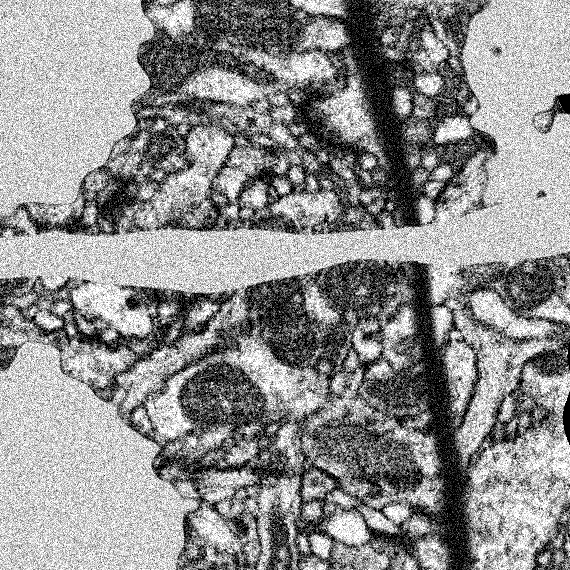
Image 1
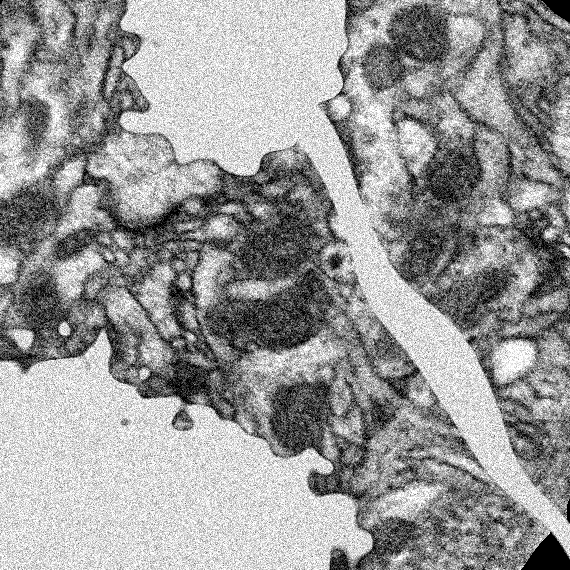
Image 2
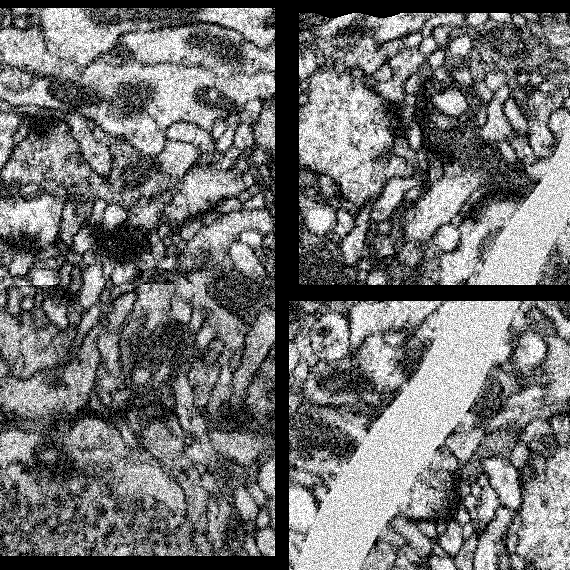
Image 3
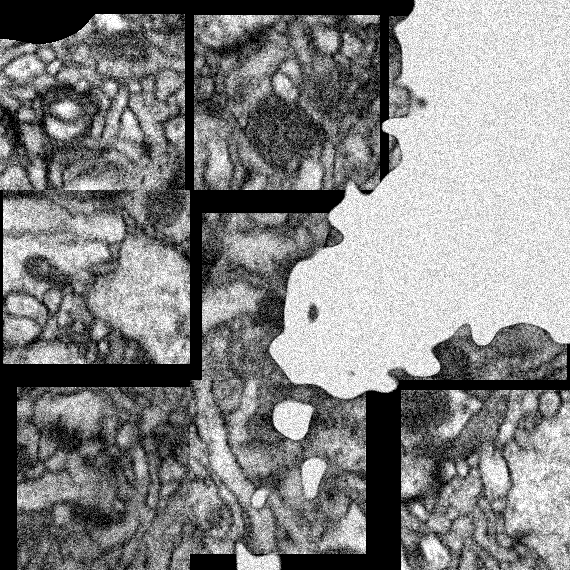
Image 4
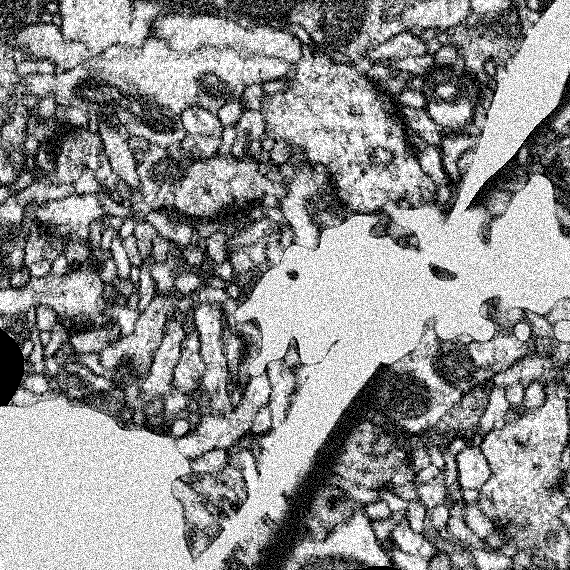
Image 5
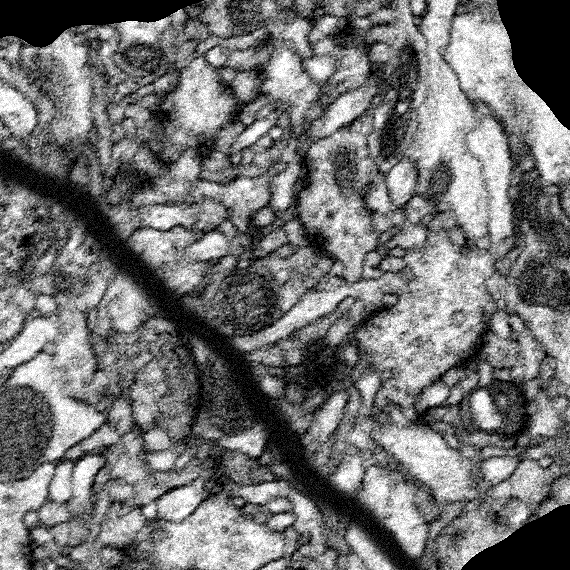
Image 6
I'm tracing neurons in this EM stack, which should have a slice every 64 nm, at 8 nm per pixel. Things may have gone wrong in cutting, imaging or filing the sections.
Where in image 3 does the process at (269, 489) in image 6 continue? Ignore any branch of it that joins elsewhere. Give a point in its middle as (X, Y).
(522, 453)

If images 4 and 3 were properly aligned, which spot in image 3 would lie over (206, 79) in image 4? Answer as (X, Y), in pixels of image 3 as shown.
(168, 250)

